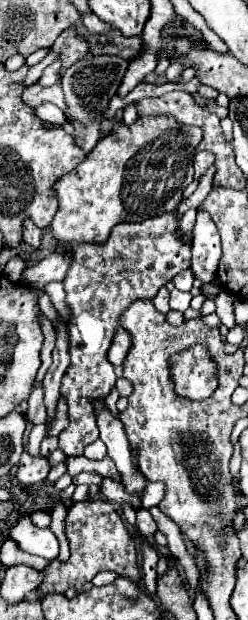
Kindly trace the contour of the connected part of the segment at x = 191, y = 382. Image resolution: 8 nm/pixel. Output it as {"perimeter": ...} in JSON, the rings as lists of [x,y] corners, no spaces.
{"perimeter":[[[196,344],[170,358],[174,392],[188,400],[206,400],[216,388],[216,364],[204,344]]]}

